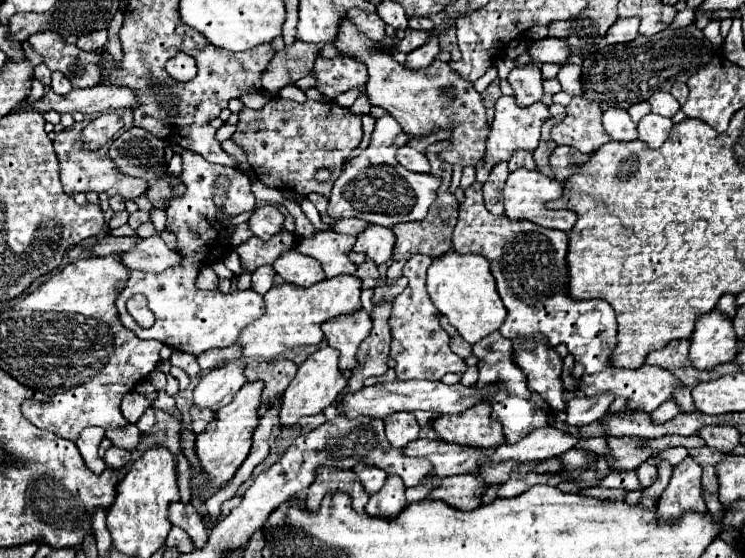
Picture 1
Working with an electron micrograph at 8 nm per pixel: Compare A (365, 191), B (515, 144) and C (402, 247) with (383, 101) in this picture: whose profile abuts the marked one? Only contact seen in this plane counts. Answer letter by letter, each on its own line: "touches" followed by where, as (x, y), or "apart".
A: touches (400, 125)
B: touches (485, 147)
C: touches (445, 150)

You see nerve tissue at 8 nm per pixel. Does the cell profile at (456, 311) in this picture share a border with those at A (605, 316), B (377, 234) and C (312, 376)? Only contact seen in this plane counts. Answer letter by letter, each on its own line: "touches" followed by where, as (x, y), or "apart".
A: touches (494, 280)
B: apart
C: apart

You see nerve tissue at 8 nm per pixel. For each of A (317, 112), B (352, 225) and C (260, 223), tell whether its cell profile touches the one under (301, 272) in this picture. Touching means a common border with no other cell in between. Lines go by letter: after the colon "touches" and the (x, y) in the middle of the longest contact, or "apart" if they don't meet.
A: apart
B: apart
C: apart

